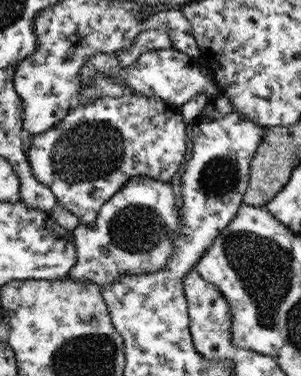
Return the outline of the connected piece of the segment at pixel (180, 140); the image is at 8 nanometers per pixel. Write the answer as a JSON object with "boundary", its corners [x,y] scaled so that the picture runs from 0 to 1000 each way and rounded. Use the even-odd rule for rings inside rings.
{"boundary":[[[482,255],[342,258],[276,277],[246,277],[176,343],[93,359],[86,407],[123,481],[176,508],[186,535],[223,551],[279,601],[302,601],[329,577],[336,551],[422,481],[449,468],[502,471],[561,484],[615,426],[621,346],[598,285],[532,261]]]}

